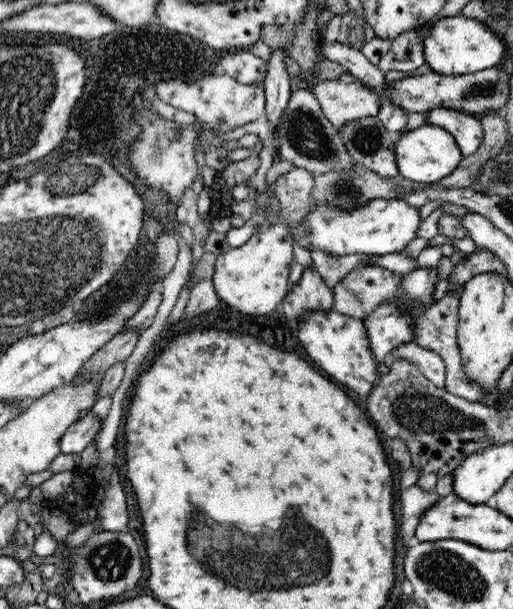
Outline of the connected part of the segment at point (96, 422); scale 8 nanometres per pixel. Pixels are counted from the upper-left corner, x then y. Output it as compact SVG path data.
M87 412L85 417L71 424L63 437L59 439L59 448L63 453L80 453L93 441L93 438L103 427L101 420L94 412Z

